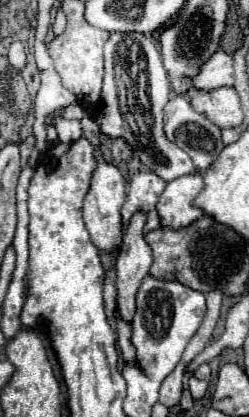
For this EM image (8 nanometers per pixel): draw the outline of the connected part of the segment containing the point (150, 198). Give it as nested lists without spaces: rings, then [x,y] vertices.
[[[145,171],[145,173],[137,173],[131,183],[129,183],[129,193],[127,193],[127,199],[121,207],[121,217],[123,217],[123,231],[127,229],[129,225],[129,219],[137,213],[137,211],[143,211],[147,215],[147,223],[145,223],[145,229],[143,233],[149,233],[149,231],[155,231],[159,229],[159,215],[155,211],[155,205],[157,205],[157,199],[159,195],[163,193],[165,189],[165,181],[151,173],[151,171]]]

